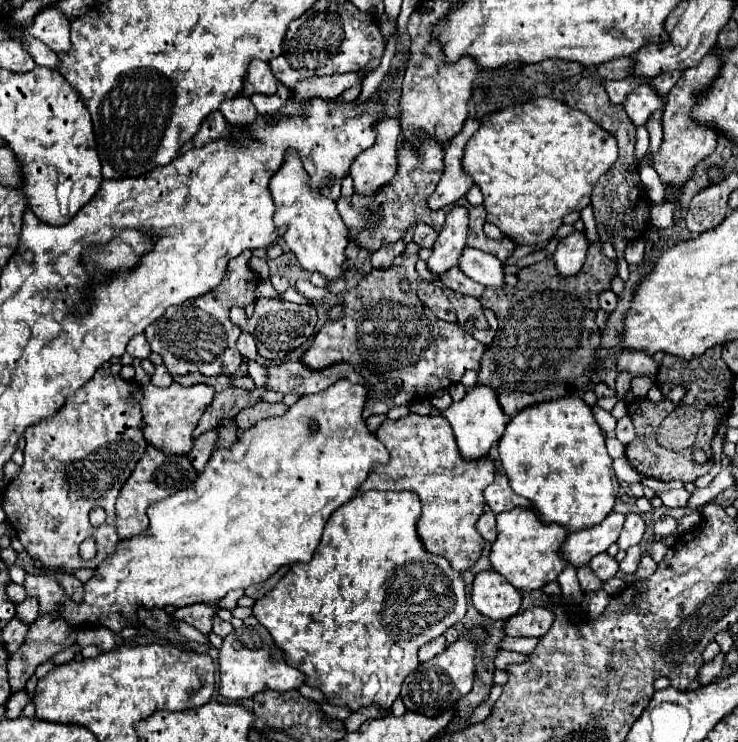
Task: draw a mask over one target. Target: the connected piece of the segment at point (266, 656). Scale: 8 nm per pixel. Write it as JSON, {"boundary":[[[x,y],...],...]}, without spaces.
{"boundary":[[[262,624],[242,626],[232,634],[228,634],[220,648],[218,666],[220,666],[220,694],[230,700],[250,698],[256,692],[262,692],[268,688],[286,692],[286,690],[300,688],[306,682],[304,672],[300,672],[298,668],[286,662],[284,652],[276,648],[270,632]]]}

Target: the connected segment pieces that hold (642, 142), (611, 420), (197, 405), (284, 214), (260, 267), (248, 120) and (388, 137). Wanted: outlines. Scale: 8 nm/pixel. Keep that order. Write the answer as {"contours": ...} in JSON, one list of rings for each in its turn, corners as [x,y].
{"contours":[[[[638,126],[636,150],[638,150],[638,158],[642,158],[648,152],[648,130],[646,130],[646,126]]],[[[597,405],[592,407],[592,411],[601,429],[607,432],[615,430],[616,419],[611,415],[611,412],[603,410]]],[[[172,382],[168,388],[156,388],[152,384],[144,386],[144,400],[140,402],[144,418],[144,438],[162,452],[168,452],[170,456],[188,454],[194,444],[192,432],[198,426],[204,410],[210,406],[214,394],[214,388],[206,384],[194,384],[188,388],[180,386],[178,382]]],[[[294,148],[286,150],[284,162],[278,172],[270,180],[270,194],[276,204],[274,222],[276,226],[284,226],[284,242],[296,254],[300,266],[310,272],[320,272],[330,280],[342,276],[342,264],[346,260],[344,248],[348,246],[346,226],[336,210],[336,202],[328,200],[320,190],[310,188],[310,176],[304,170],[300,156]]],[[[253,256],[250,259],[250,269],[256,276],[260,276],[260,279],[266,279],[270,276],[269,266],[267,261],[263,258]]],[[[236,96],[236,98],[224,100],[222,106],[220,106],[220,112],[224,114],[224,118],[230,126],[234,126],[234,124],[252,124],[258,116],[254,104],[246,96]]],[[[382,118],[374,126],[376,130],[376,144],[362,152],[350,168],[350,176],[354,178],[354,190],[370,196],[382,184],[396,176],[396,152],[400,140],[400,118]]]]}

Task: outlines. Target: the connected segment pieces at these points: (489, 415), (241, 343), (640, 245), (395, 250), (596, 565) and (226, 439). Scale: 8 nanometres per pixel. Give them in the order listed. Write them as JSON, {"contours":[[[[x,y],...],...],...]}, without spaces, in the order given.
{"contours":[[[[478,384],[478,386],[470,388],[466,392],[466,396],[460,402],[450,404],[442,412],[442,416],[450,422],[450,426],[454,430],[454,436],[456,436],[458,450],[462,452],[462,456],[466,460],[486,456],[490,452],[492,444],[500,440],[500,436],[504,432],[504,424],[508,424],[508,416],[502,412],[500,404],[496,402],[496,392],[486,384]]],[[[242,332],[240,338],[238,338],[238,350],[240,350],[240,354],[242,354],[246,360],[254,360],[254,358],[258,356],[256,346],[254,346],[254,340],[252,340],[252,336],[246,334],[246,332]]],[[[642,238],[630,242],[626,247],[624,258],[630,266],[638,266],[644,258],[645,242]]],[[[400,239],[394,244],[382,246],[376,252],[372,253],[372,267],[374,269],[389,268],[392,265],[395,257],[402,254],[406,248],[407,243]]],[[[606,552],[594,556],[594,558],[588,562],[588,566],[594,570],[594,574],[596,574],[600,580],[610,580],[610,578],[614,578],[616,572],[618,572],[618,562],[616,562],[616,558],[608,556]]],[[[222,420],[220,422],[218,448],[230,448],[236,440],[238,440],[238,436],[236,436],[236,424],[234,424],[234,420]]]]}

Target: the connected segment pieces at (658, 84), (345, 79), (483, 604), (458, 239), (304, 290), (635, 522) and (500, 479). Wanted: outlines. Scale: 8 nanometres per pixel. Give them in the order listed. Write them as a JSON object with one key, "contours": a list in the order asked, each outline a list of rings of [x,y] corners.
{"contours":[[[[676,70],[676,72],[666,72],[666,74],[660,74],[660,76],[656,76],[650,84],[654,86],[654,88],[658,88],[658,92],[660,94],[666,94],[676,82],[678,82],[678,78],[682,76],[682,72],[680,70]]],[[[334,74],[334,76],[320,76],[320,78],[308,78],[304,82],[298,82],[296,88],[292,90],[294,96],[306,98],[306,96],[322,96],[322,98],[334,98],[342,90],[348,90],[356,84],[362,84],[364,74]]],[[[494,570],[476,574],[472,586],[472,604],[488,618],[510,618],[520,610],[520,592]]],[[[454,206],[448,212],[444,228],[440,230],[440,236],[432,248],[428,270],[432,270],[434,274],[442,274],[448,268],[458,266],[462,250],[466,246],[466,234],[468,234],[468,210],[462,206]]],[[[298,280],[296,290],[308,300],[321,300],[328,294],[328,286],[320,288],[314,286],[309,280]]],[[[628,514],[626,522],[624,522],[624,528],[622,528],[622,534],[618,538],[620,550],[628,550],[630,546],[640,544],[642,534],[644,534],[644,522],[642,522],[642,518],[638,514]]],[[[496,474],[494,484],[490,484],[484,490],[484,498],[486,498],[486,504],[490,506],[490,510],[496,514],[500,514],[512,506],[530,506],[530,502],[526,498],[520,498],[518,494],[512,492],[510,482],[504,474]]]]}

